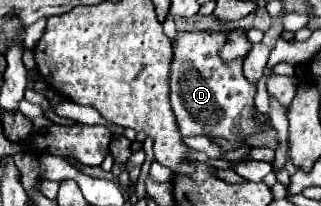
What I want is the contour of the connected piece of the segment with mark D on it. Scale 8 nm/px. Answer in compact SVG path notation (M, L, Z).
M216 31L216 33L178 33L176 47L174 47L174 61L172 61L172 79L170 79L170 89L172 89L172 111L178 121L178 129L182 137L188 135L214 135L214 137L224 137L230 141L244 141L246 135L260 133L256 125L262 125L254 117L254 95L256 87L246 81L242 75L242 61L232 61L232 63L222 63L218 57L218 51L222 49L226 41L226 33Z

